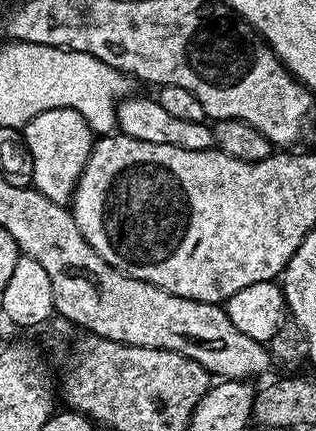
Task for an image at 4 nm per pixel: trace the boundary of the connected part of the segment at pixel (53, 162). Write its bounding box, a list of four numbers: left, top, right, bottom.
[24,108,96,203]

